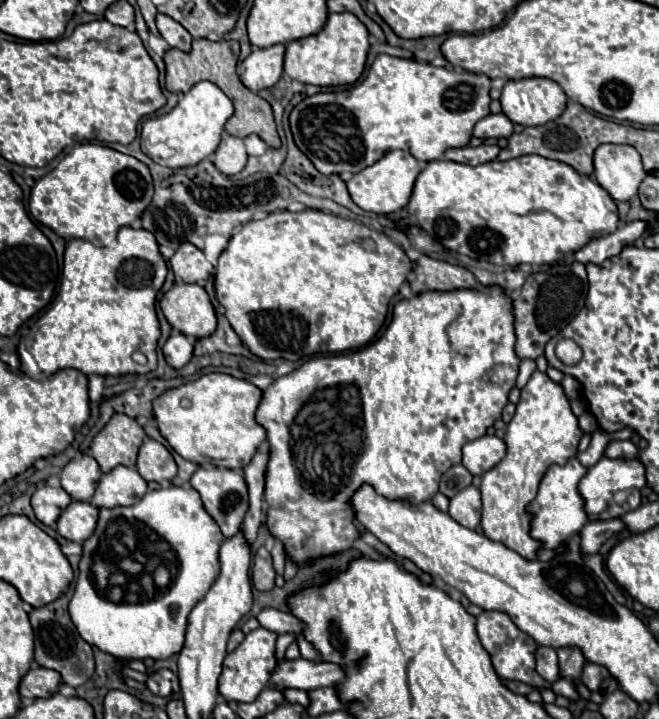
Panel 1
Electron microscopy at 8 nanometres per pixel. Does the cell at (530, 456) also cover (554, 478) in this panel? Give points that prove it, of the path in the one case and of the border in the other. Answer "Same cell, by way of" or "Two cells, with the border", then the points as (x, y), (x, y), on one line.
Two cells, with the border (542, 548), (540, 542), (530, 536), (531, 516), (526, 512), (526, 506), (536, 497), (540, 482), (551, 465), (564, 465), (570, 458), (578, 456)

